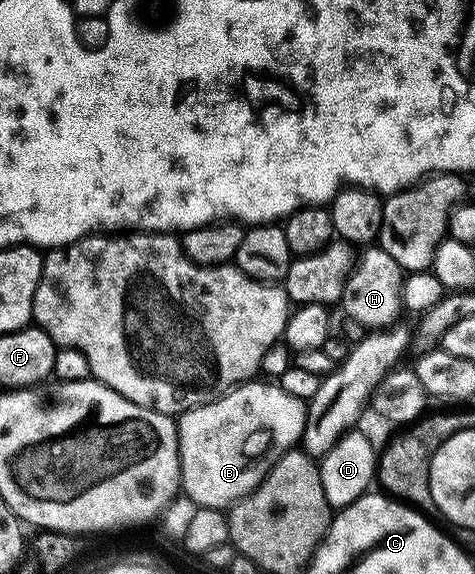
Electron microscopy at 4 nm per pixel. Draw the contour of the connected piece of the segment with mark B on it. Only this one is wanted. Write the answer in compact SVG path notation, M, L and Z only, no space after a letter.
M246 382L229 389L224 396L210 404L188 408L180 413L177 425L177 453L181 459L181 487L199 508L228 509L254 492L275 463L275 457L296 449L304 434L306 401L295 398L281 389L280 383L257 384Z

